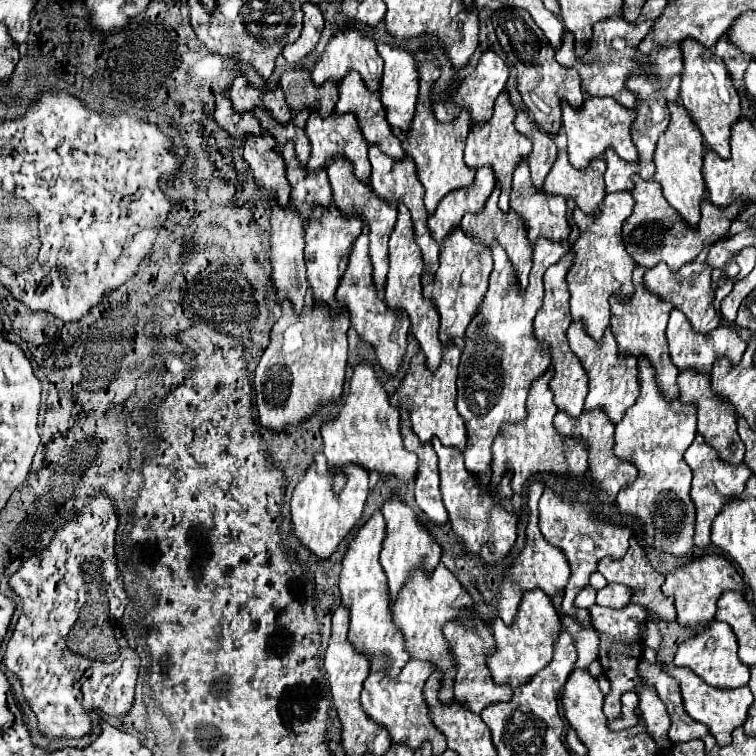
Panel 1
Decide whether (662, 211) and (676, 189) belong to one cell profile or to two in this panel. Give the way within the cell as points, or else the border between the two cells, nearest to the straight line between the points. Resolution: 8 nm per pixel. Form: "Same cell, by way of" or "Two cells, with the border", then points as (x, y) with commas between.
Two cells, with the border (652, 180), (655, 180), (661, 186), (663, 197), (665, 197), (667, 203), (677, 211), (682, 222), (687, 225)

